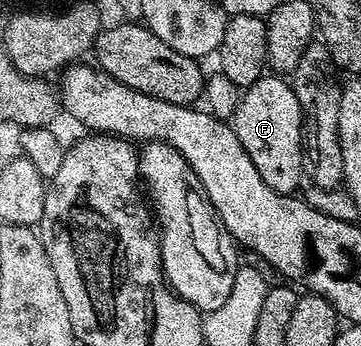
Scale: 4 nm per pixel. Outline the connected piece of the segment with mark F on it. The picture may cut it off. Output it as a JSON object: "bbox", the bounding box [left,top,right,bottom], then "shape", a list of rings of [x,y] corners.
{"bbox":[232,75,304,195],"shape":[[[264,75],[256,83],[245,86],[232,124],[244,151],[248,151],[248,159],[252,159],[256,171],[260,171],[260,179],[264,179],[272,191],[290,195],[304,181],[304,122],[294,86],[284,80],[278,75]]]}

